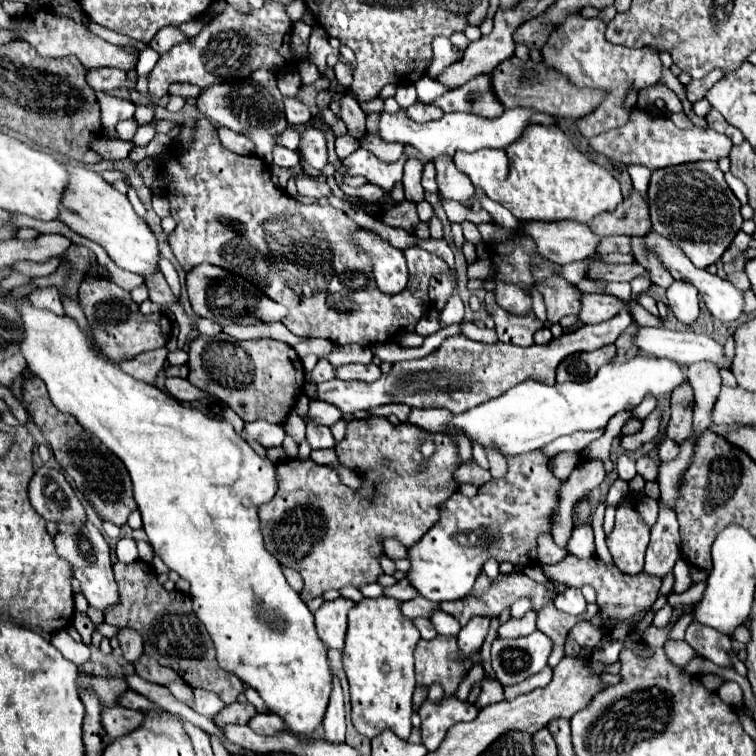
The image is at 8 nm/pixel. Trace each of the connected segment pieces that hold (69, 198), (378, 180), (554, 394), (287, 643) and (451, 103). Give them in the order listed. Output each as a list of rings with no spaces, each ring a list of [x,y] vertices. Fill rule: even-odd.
[[[68,164],[68,186],[64,190],[64,202],[58,220],[76,234],[100,244],[122,270],[140,274],[142,278],[148,278],[158,270],[160,252],[152,230],[136,216],[126,194],[114,190],[106,180],[102,180],[102,176],[92,170]]]
[[[358,148],[354,154],[342,160],[342,170],[344,174],[354,174],[354,176],[364,176],[370,184],[376,184],[384,190],[384,194],[390,194],[392,188],[402,182],[402,168],[407,161],[405,153],[402,154],[398,162],[394,164],[384,164],[380,162],[372,152]]]
[[[634,356],[624,364],[602,366],[590,382],[582,384],[564,382],[548,386],[536,380],[520,382],[500,398],[484,402],[464,414],[454,414],[446,426],[462,432],[472,444],[480,444],[486,450],[494,448],[506,458],[540,450],[564,434],[574,434],[578,430],[600,430],[616,412],[626,410],[628,406],[636,408],[648,392],[654,396],[672,394],[672,390],[682,382],[686,382],[686,378],[680,366],[672,360]]]
[[[20,298],[14,306],[22,314],[24,328],[20,350],[32,374],[46,382],[52,404],[72,414],[84,430],[100,438],[100,442],[126,464],[148,542],[170,570],[190,582],[194,612],[216,644],[220,668],[254,688],[268,710],[280,716],[292,734],[312,736],[316,726],[324,720],[324,710],[332,692],[332,674],[328,650],[316,634],[312,612],[290,588],[286,578],[282,578],[280,564],[264,548],[258,506],[272,500],[278,490],[276,464],[256,454],[228,422],[208,418],[196,408],[182,406],[176,398],[160,392],[152,384],[134,380],[116,364],[108,364],[94,354],[86,334],[70,316],[56,316],[48,310],[32,308],[28,298]],[[252,554],[256,558],[254,566],[244,562],[244,558],[252,558]],[[258,606],[268,606],[270,610],[284,608],[288,616],[280,616],[284,624],[276,628],[262,616],[256,616]]]
[[[488,74],[476,76],[474,80],[466,82],[464,86],[446,92],[444,96],[436,98],[432,104],[440,106],[440,110],[444,110],[446,114],[456,110],[456,112],[476,114],[482,118],[498,118],[504,112],[502,104],[496,100],[496,96],[492,92]]]

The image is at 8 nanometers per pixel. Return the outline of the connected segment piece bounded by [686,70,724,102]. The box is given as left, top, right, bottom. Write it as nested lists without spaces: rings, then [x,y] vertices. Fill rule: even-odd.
[[[712,70],[712,74],[706,74],[702,80],[692,80],[690,86],[686,88],[688,100],[690,100],[690,102],[702,100],[702,98],[706,96],[706,92],[708,92],[720,78],[724,78],[724,72],[722,72],[722,70]]]

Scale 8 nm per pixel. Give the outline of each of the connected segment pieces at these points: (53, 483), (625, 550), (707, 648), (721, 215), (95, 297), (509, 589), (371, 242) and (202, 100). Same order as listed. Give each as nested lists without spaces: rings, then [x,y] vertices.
[[[38,468],[28,486],[28,498],[32,508],[46,518],[46,522],[86,524],[86,512],[76,498],[72,486],[60,470]]]
[[[618,508],[616,524],[606,536],[606,546],[614,564],[624,574],[638,574],[644,568],[644,554],[650,540],[650,528],[640,520],[634,508]]]
[[[694,622],[688,626],[684,640],[696,650],[698,656],[714,662],[716,666],[722,666],[722,668],[734,666],[730,660],[730,652],[734,652],[730,636],[724,636],[708,626],[700,626]]]
[[[692,162],[692,164],[680,164],[680,166],[668,166],[668,168],[654,170],[650,188],[648,188],[648,206],[650,206],[652,228],[658,234],[668,236],[700,268],[708,268],[710,264],[720,260],[720,256],[730,246],[730,242],[734,240],[734,236],[738,234],[744,222],[744,218],[740,216],[740,202],[728,188],[724,174],[716,162]]]
[[[106,278],[82,282],[80,306],[84,310],[88,324],[92,326],[92,334],[96,338],[100,352],[106,354],[108,358],[112,358],[114,362],[130,360],[136,354],[146,352],[146,350],[162,348],[162,346],[166,346],[166,342],[172,334],[172,322],[164,312],[144,316],[138,308],[138,304],[132,302],[130,294]]]
[[[480,572],[480,576],[476,578],[476,586],[472,588],[472,594],[468,594],[468,598],[462,598],[460,602],[442,602],[440,606],[442,606],[442,610],[444,610],[446,614],[458,618],[458,622],[460,622],[462,626],[466,626],[466,622],[468,622],[472,616],[488,616],[488,618],[498,616],[504,608],[512,606],[514,600],[518,600],[518,598],[522,598],[522,596],[530,596],[530,598],[532,598],[534,612],[538,612],[542,604],[546,604],[546,602],[550,602],[550,600],[554,598],[554,594],[556,594],[556,590],[554,590],[552,584],[546,584],[546,586],[544,586],[544,584],[538,584],[538,582],[530,580],[526,574],[522,574],[522,572],[498,574],[498,578],[492,580],[492,582],[490,582],[490,578],[488,578],[484,572]]]
[[[356,226],[356,230],[350,232],[350,238],[370,254],[374,262],[374,278],[382,292],[398,294],[406,288],[408,268],[402,250],[390,246],[376,232],[362,226]]]
[[[260,68],[254,70],[248,78],[242,78],[240,82],[224,82],[202,88],[200,96],[196,96],[196,108],[214,124],[226,126],[238,134],[248,136],[256,144],[256,154],[264,162],[272,164],[272,148],[276,146],[274,136],[288,128],[282,112],[282,94],[276,88],[276,74]]]

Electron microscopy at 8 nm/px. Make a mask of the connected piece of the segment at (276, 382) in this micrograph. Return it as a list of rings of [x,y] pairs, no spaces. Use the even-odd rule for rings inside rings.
[[[218,334],[214,338],[198,336],[196,340],[190,342],[188,356],[190,384],[226,402],[244,422],[254,422],[262,418],[272,424],[282,424],[290,408],[296,404],[296,398],[300,396],[304,386],[304,366],[300,356],[292,346],[278,340],[234,340],[228,334]]]

